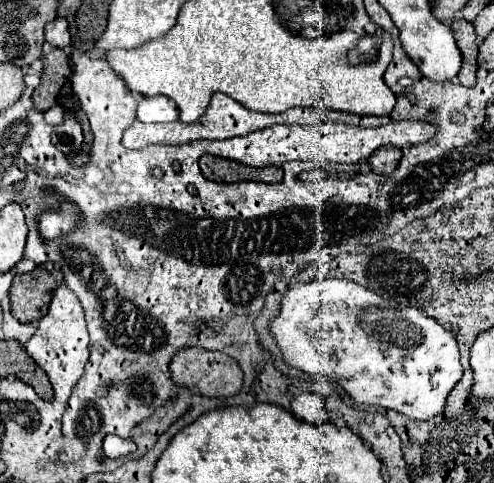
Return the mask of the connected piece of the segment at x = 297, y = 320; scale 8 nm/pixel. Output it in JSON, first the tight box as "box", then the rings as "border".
{"box":[269,278,463,420],"border":[[[323,278],[323,280],[311,280],[311,282],[297,282],[297,284],[287,288],[287,292],[281,298],[279,314],[269,322],[269,334],[273,336],[275,344],[281,348],[285,364],[289,364],[291,368],[293,366],[307,366],[309,374],[323,374],[323,376],[333,378],[339,386],[343,386],[343,390],[357,404],[367,404],[367,406],[375,404],[375,406],[383,406],[383,408],[401,412],[401,414],[405,414],[409,418],[415,418],[415,420],[429,420],[429,418],[433,418],[435,414],[439,414],[445,408],[445,398],[447,398],[449,390],[461,380],[463,368],[459,364],[459,350],[457,350],[457,342],[455,342],[453,334],[449,330],[445,330],[435,318],[429,318],[427,314],[425,314],[425,326],[421,326],[421,342],[417,342],[417,346],[405,346],[405,350],[401,350],[401,346],[389,346],[389,342],[405,342],[405,338],[409,338],[407,326],[409,326],[409,306],[393,306],[387,300],[385,300],[385,306],[381,306],[381,296],[371,292],[371,290],[367,290],[361,284],[355,284],[355,282],[347,280],[347,278],[341,278],[341,280],[339,278],[333,278],[333,280]]]}

